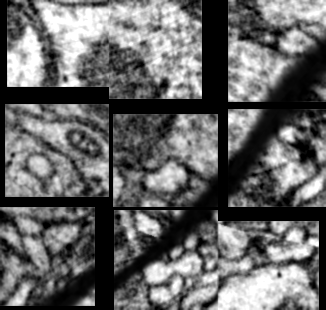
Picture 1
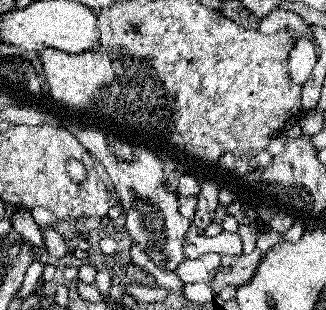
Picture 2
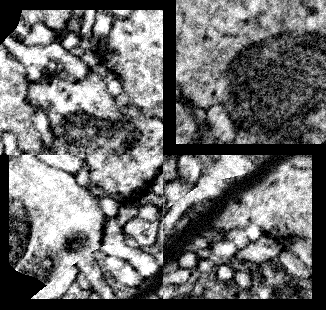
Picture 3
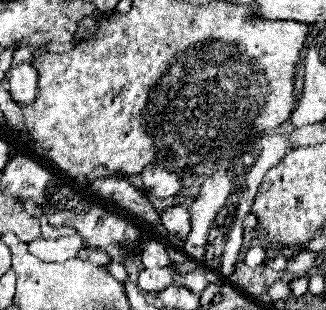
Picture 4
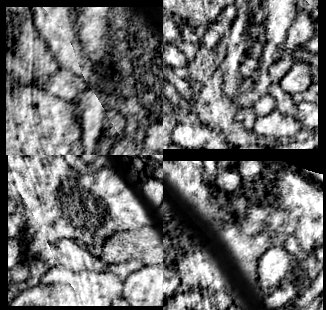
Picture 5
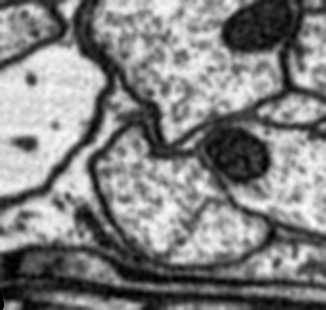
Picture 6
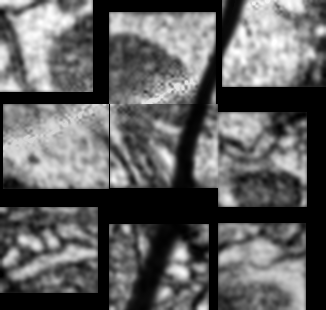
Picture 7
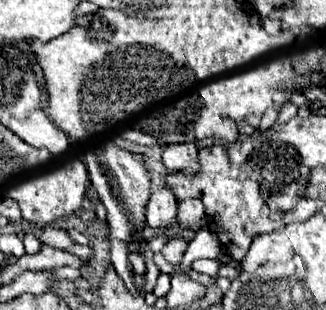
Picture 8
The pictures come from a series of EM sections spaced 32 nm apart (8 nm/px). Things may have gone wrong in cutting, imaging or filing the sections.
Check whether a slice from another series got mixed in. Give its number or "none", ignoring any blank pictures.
6

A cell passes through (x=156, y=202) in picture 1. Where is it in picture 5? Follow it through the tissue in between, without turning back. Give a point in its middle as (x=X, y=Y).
(x=301, y=32)

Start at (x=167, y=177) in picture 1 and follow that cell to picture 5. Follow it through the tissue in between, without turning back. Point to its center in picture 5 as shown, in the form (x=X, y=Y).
(x=162, y=136)

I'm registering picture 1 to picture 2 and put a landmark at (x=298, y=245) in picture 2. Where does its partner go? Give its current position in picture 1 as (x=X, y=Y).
(x=252, y=273)

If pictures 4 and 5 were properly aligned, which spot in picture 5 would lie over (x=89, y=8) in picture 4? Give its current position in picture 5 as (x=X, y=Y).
(x=240, y=189)

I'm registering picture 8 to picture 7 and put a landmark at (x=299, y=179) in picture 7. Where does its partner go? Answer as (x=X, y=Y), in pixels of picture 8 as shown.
(x=299, y=147)

